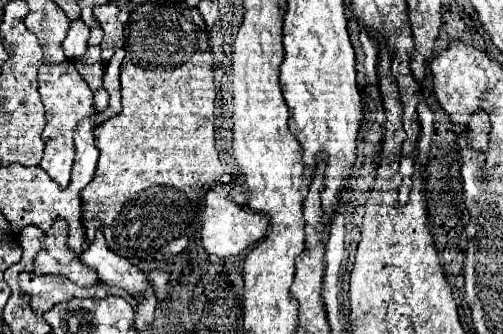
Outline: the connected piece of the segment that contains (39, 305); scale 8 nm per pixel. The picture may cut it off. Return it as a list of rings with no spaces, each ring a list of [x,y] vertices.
[[[21,273],[19,285],[31,297],[31,307],[39,313],[49,311],[53,305],[61,301],[69,301],[71,297],[79,297],[79,299],[107,297],[107,291],[101,285],[90,288],[77,287],[73,281],[69,281],[63,275],[37,277],[35,273]]]

